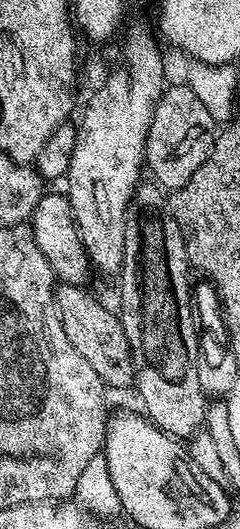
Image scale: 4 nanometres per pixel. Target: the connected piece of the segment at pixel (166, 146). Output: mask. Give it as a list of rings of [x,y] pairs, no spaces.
[[[168,85],[153,112],[153,124],[149,124],[147,143],[143,149],[146,169],[164,191],[170,192],[189,184],[189,176],[201,168],[215,143],[217,124],[209,116],[205,104],[186,86]]]

